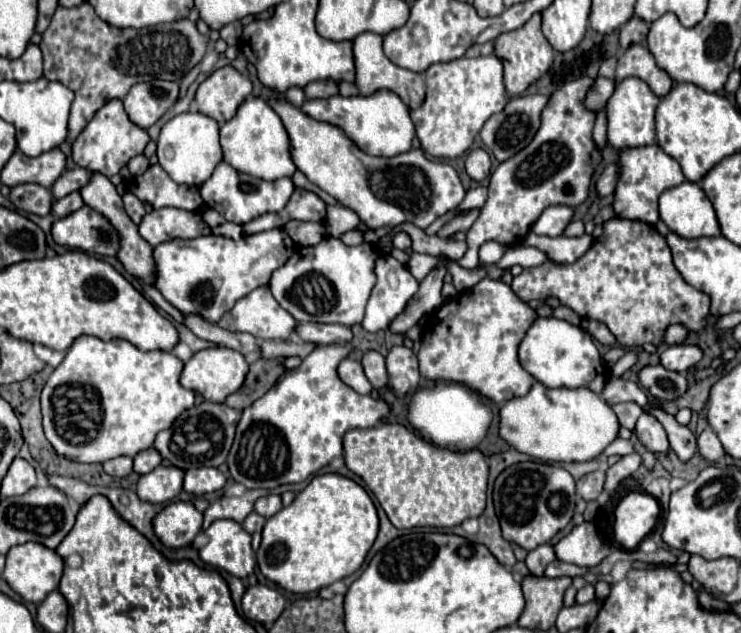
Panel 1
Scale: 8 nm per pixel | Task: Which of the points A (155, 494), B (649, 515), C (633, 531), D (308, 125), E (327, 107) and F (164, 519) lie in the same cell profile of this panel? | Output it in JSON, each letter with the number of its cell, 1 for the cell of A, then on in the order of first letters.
{"A":1,"B":2,"C":2,"D":3,"E":4,"F":5}

